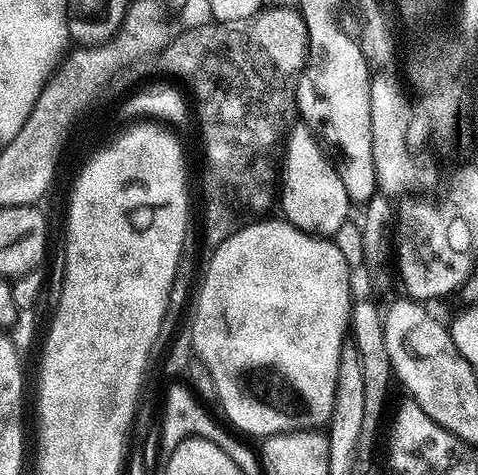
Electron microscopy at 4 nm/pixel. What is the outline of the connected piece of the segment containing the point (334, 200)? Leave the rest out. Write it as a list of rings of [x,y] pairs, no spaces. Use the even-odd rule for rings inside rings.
[[[306,125],[291,126],[288,132],[284,144],[284,166],[280,171],[280,203],[281,199],[281,214],[285,222],[310,235],[333,237],[340,225],[351,218],[348,189],[344,189],[337,166],[324,150],[319,136]]]

